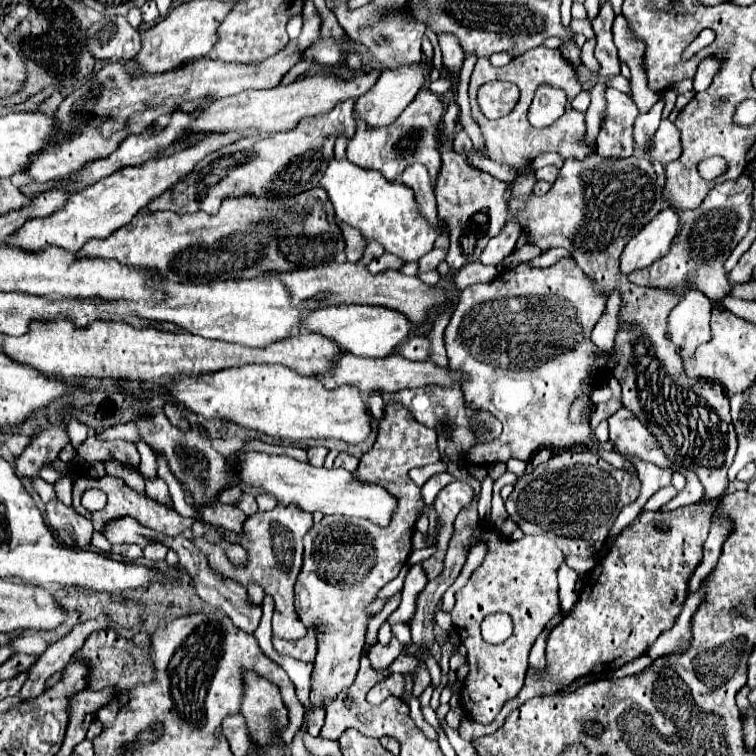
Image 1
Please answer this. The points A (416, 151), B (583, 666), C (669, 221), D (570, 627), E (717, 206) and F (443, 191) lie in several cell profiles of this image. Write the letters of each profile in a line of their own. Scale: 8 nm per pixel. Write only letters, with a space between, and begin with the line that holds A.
A
B D
C
E
F

